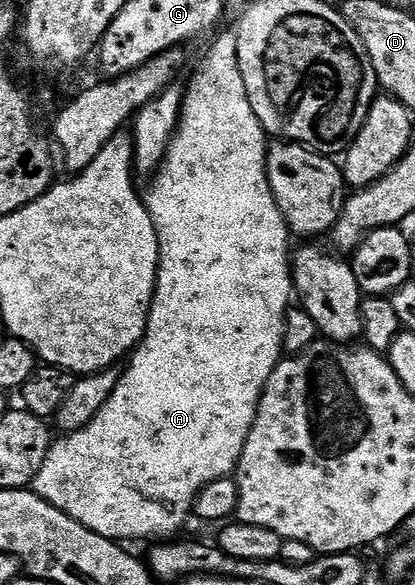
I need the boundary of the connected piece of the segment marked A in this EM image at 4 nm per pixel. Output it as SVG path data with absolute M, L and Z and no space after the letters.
M228 30L217 38L216 45L209 50L208 57L193 74L188 92L186 88L183 93L180 123L168 143L164 160L151 177L152 185L148 188L148 196L146 192L148 213L158 234L160 265L156 267L156 293L152 295L152 309L144 336L131 353L127 361L128 369L123 369L120 381L116 383L114 394L110 394L106 406L102 406L99 414L82 430L53 439L52 447L46 454L46 462L42 462L42 470L38 470L34 481L34 490L43 500L50 502L50 506L58 506L58 510L70 514L70 518L94 530L94 534L102 534L117 542L144 540L147 536L171 537L176 534L171 532L178 531L187 522L188 516L190 520L196 495L210 482L231 477L236 471L236 463L240 461L260 405L260 396L264 393L270 374L274 374L274 370L280 365L284 352L284 320L288 317L288 309L294 300L290 248L288 252L288 223L282 218L282 210L278 210L278 202L274 202L266 170L269 143L264 127L258 122L258 114L254 114L254 106L250 106L248 101L246 82L242 82L236 33Z

